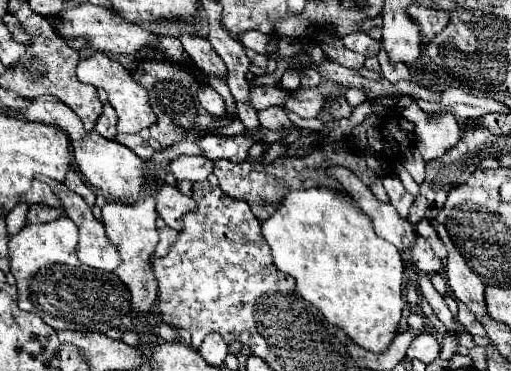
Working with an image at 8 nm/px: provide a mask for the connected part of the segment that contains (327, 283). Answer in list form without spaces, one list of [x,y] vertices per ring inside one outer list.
[[[309,188],[301,192],[291,192],[285,204],[263,222],[263,236],[271,248],[273,264],[295,278],[297,294],[313,304],[329,324],[341,328],[349,340],[357,346],[383,354],[393,338],[397,336],[403,302],[403,260],[399,250],[379,238],[369,224],[369,216],[357,208],[355,200],[349,202],[337,192],[325,192],[325,188]]]

